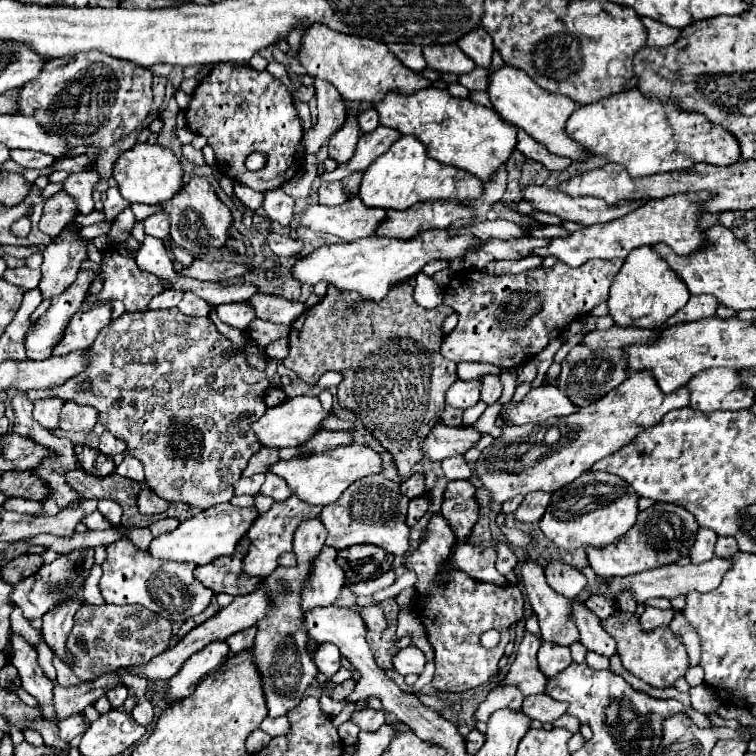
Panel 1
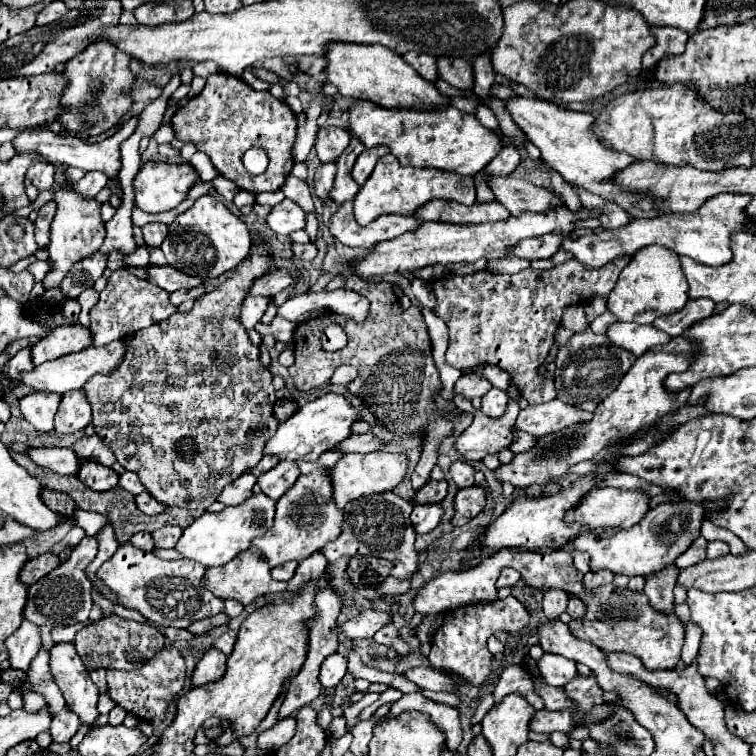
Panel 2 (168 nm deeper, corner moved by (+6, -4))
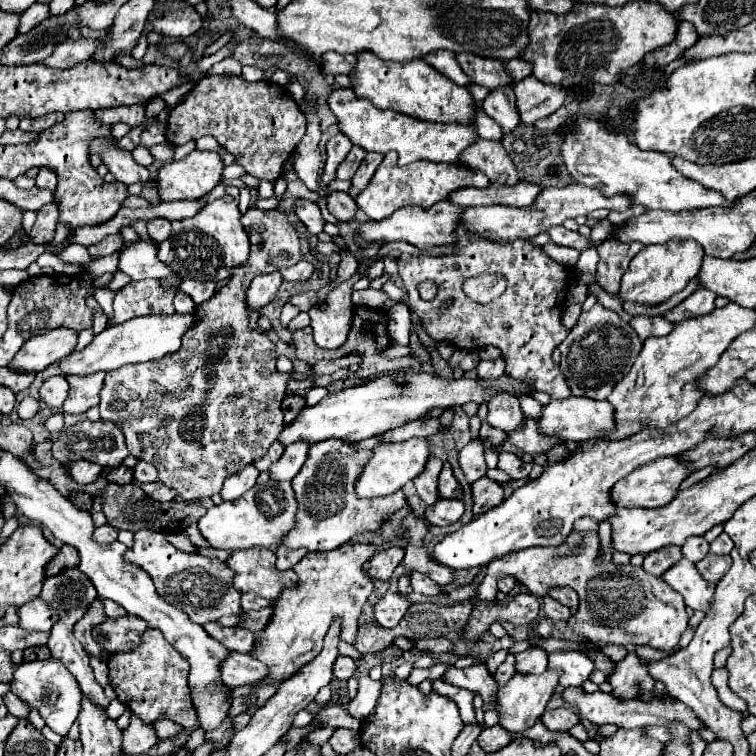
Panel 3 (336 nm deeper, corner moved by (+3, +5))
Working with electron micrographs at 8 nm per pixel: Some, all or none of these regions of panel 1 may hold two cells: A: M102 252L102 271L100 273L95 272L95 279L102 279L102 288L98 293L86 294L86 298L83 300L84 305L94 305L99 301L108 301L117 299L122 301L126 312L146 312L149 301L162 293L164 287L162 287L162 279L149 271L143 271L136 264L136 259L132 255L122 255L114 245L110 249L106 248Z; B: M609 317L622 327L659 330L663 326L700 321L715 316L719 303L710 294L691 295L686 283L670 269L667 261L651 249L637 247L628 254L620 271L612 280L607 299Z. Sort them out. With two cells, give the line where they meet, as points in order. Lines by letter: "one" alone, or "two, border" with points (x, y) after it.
A: one
B: two, border (691, 295), (664, 323), (665, 325)

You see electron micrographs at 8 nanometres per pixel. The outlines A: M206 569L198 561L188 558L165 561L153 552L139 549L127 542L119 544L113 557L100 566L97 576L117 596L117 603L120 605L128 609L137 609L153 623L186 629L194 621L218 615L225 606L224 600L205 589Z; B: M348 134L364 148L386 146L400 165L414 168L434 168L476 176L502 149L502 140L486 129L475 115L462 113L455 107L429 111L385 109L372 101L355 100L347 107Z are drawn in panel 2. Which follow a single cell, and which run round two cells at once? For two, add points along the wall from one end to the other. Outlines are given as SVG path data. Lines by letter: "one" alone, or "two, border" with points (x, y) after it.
A: one
B: one

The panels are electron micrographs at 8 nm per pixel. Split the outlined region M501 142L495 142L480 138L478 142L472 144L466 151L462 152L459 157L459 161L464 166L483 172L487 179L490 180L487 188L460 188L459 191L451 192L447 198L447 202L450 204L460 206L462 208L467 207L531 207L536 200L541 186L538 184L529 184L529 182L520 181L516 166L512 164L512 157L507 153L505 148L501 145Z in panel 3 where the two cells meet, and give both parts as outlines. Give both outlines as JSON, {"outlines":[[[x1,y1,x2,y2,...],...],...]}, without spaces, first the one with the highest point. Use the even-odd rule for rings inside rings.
{"outlines":[[[480,138,466,151,462,152,459,161,464,166,483,172,492,184,515,186,520,182,512,157,507,153,501,142]],[[520,181,515,186,501,186,490,183,487,188,460,188,451,192,447,198,450,204,467,207,531,207,538,196,541,186]]]}

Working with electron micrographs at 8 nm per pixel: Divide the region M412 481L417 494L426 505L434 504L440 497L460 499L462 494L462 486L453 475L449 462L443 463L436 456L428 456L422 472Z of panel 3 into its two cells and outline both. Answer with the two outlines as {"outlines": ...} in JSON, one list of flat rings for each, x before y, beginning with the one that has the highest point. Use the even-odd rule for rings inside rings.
{"outlines":[[[429,455,422,472,412,480,417,494,426,505,434,504,440,498,437,485,443,464,440,458]],[[445,462,438,476,437,485,439,497,443,499,460,499,462,494,462,486,457,482,453,475,451,465]]]}

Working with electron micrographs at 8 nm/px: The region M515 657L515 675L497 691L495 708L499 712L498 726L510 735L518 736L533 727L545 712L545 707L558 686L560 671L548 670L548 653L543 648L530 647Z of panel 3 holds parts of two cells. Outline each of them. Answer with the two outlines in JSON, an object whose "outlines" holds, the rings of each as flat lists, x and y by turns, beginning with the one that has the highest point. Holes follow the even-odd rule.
{"outlines":[[[539,646,530,647,514,657,515,673,518,675,540,675,548,669,548,653]],[[546,670,540,675,521,676,515,673,511,680,497,691,495,708,499,712,498,726,510,735,518,736,533,727,545,712,545,707,558,686,560,671]]]}

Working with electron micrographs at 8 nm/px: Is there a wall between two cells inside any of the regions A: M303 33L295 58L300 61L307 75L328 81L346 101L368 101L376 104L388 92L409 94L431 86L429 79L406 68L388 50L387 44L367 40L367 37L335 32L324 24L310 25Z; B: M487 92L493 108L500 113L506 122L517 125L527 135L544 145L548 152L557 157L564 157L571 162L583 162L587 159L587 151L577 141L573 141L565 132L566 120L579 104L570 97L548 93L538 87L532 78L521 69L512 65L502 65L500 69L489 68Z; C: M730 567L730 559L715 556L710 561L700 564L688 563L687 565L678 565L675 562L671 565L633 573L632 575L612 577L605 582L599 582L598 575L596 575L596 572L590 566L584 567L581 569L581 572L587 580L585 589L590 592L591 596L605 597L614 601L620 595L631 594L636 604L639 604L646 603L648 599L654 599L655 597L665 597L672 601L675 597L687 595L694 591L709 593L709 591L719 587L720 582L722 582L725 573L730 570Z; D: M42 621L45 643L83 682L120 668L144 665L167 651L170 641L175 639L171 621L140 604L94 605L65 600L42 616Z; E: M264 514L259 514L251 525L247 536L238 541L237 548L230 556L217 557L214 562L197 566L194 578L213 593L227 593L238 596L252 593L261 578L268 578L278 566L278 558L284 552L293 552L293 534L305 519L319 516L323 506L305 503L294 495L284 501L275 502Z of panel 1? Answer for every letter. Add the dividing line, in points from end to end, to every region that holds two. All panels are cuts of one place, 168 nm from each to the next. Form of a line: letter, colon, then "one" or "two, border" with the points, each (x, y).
A: one
B: one
C: one
D: two, border (81, 604), (74, 613), (73, 624), (65, 638), (65, 650), (70, 657), (68, 664)
E: two, border (247, 536), (249, 544), (247, 551), (241, 558), (241, 570), (246, 576), (260, 578)

